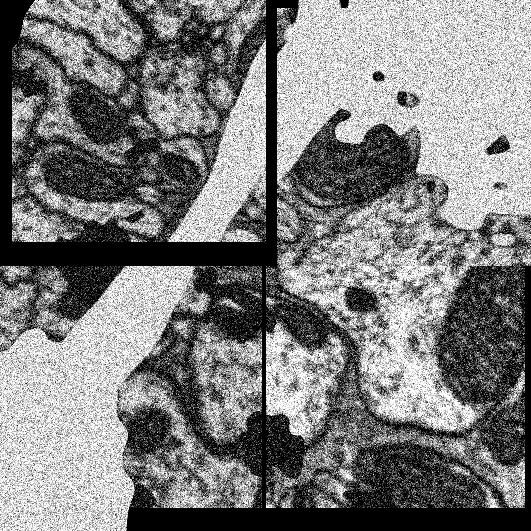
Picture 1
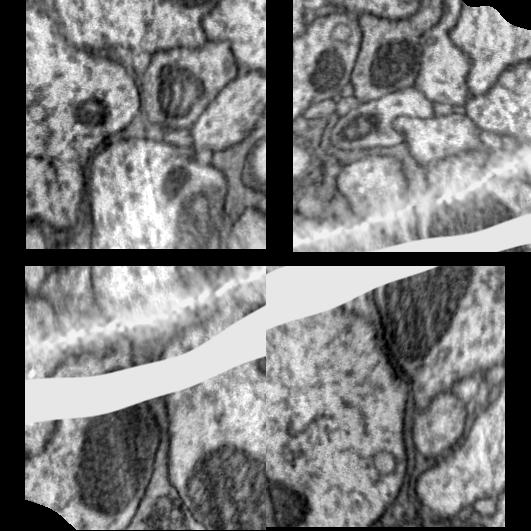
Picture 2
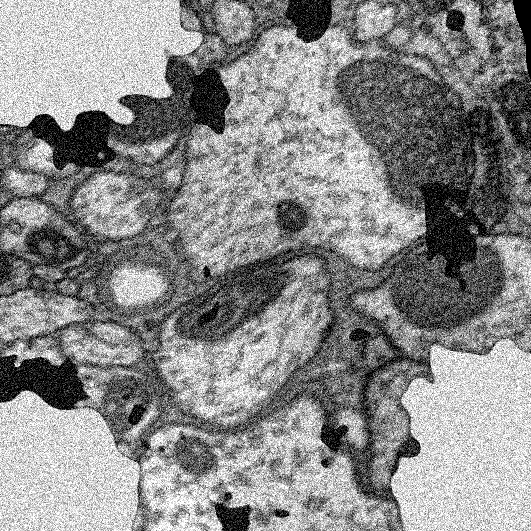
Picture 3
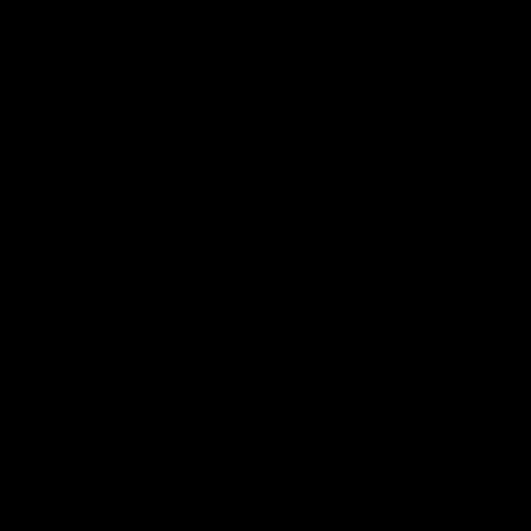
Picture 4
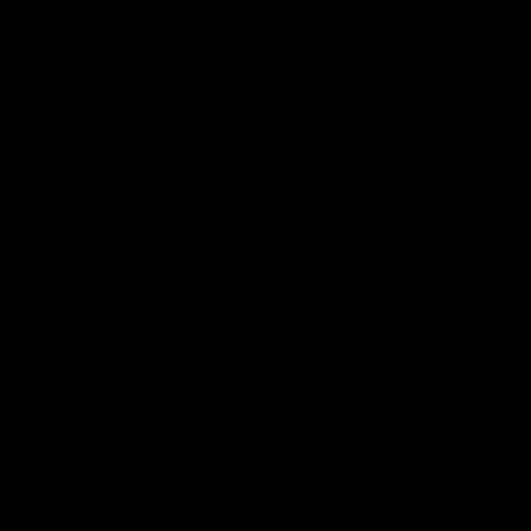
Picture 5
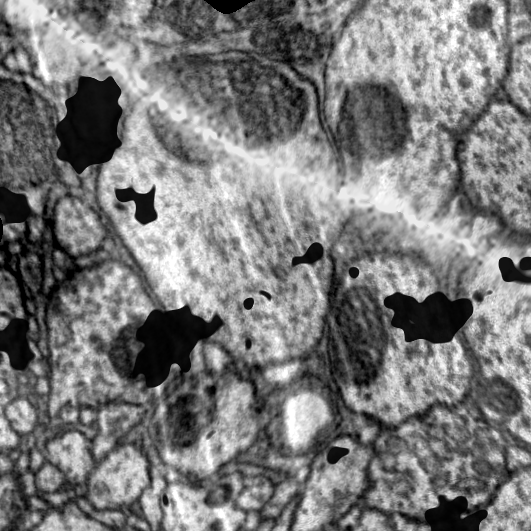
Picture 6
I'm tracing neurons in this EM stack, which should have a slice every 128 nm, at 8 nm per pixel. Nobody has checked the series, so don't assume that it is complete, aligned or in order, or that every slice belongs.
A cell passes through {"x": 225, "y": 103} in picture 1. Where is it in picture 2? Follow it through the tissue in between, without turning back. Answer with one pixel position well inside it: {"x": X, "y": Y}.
{"x": 446, "y": 177}

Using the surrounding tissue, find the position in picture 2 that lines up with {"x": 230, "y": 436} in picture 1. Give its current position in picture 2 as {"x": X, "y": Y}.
{"x": 88, "y": 189}

